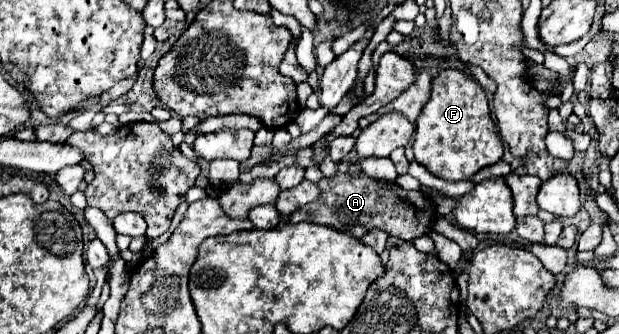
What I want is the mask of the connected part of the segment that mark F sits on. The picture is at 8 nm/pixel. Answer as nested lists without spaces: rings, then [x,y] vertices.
[[[456,68],[442,70],[432,80],[430,100],[424,104],[416,118],[414,132],[414,156],[428,172],[444,180],[468,180],[484,166],[496,164],[504,146],[496,134],[496,126],[490,116],[490,106],[484,88],[468,74]]]

